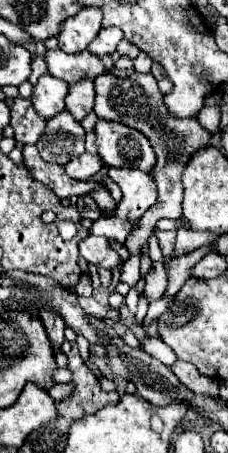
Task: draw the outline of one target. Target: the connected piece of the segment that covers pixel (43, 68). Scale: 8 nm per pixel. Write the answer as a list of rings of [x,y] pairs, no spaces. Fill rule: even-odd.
[[[33,56],[31,68],[33,68],[33,72],[31,72],[31,76],[29,76],[29,82],[31,82],[31,84],[37,84],[39,76],[43,76],[43,74],[47,74],[47,72],[49,72],[49,70],[47,70],[47,64],[45,64],[45,58],[43,58],[43,56]]]

